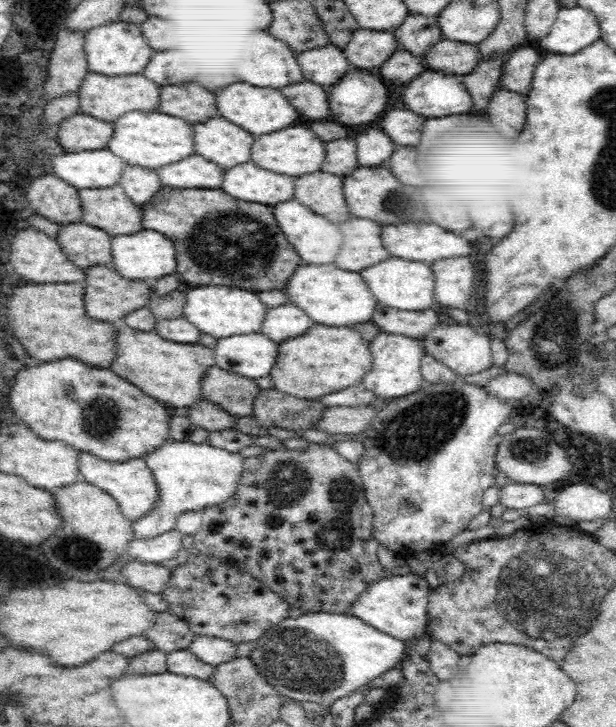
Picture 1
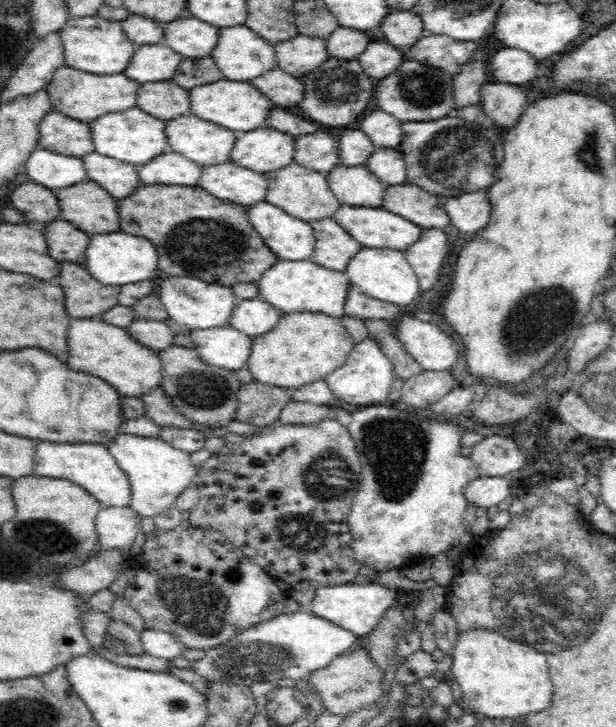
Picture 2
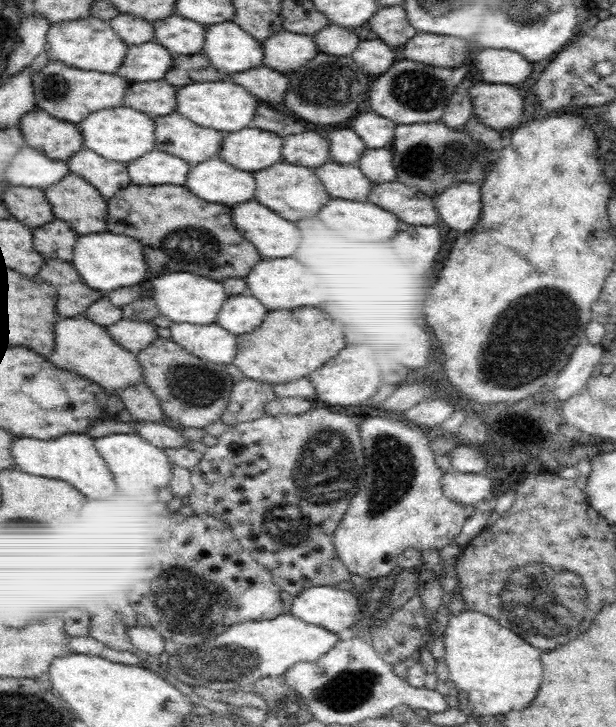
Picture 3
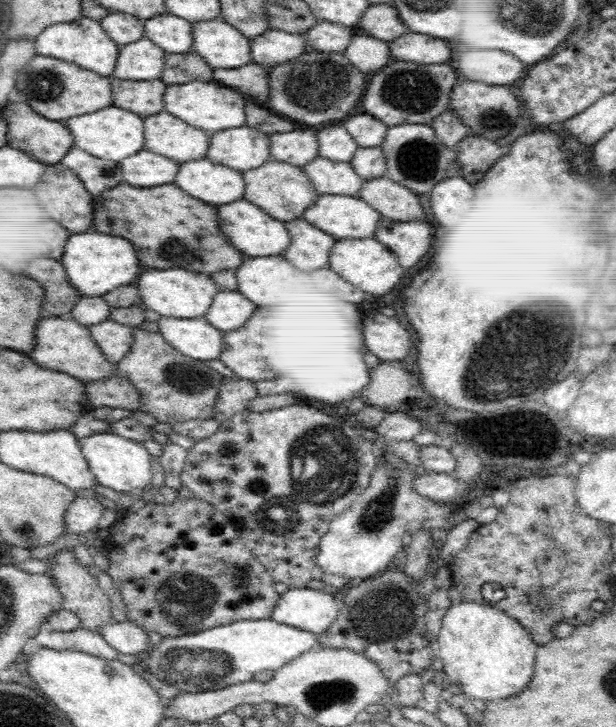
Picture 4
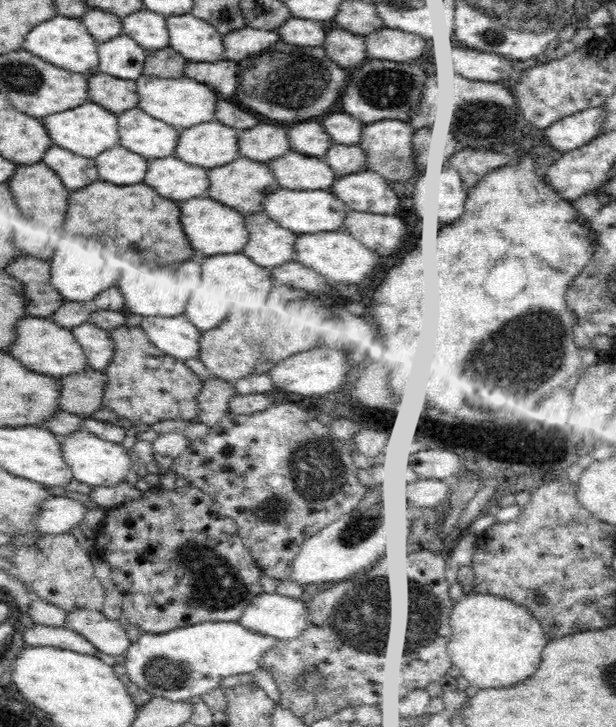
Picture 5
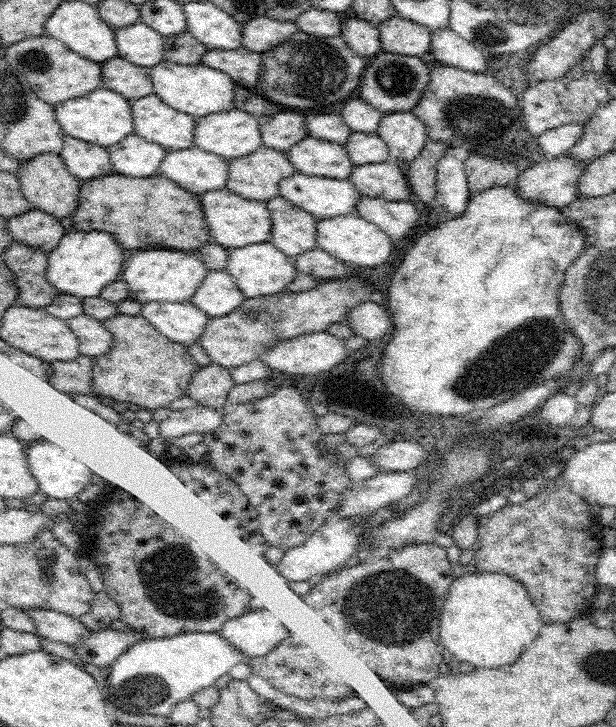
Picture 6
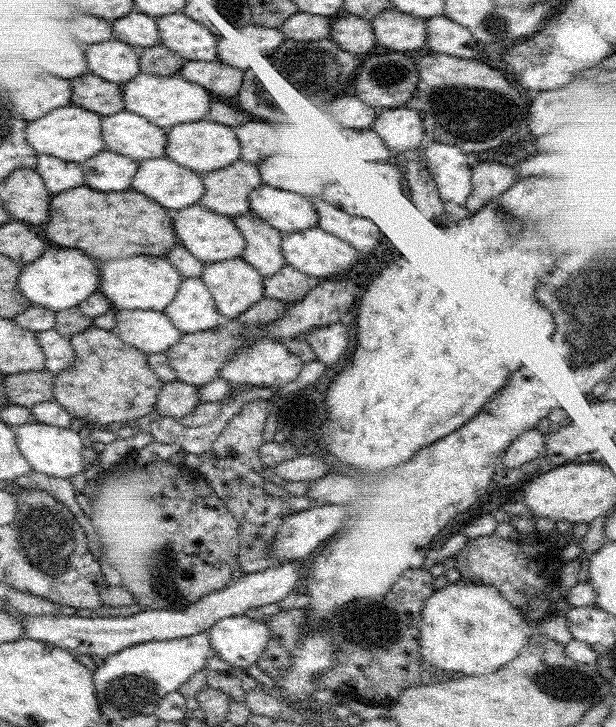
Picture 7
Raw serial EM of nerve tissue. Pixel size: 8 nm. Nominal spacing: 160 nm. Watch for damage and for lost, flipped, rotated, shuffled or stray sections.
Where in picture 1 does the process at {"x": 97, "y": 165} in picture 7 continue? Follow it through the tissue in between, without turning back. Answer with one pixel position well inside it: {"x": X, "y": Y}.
{"x": 197, "y": 172}

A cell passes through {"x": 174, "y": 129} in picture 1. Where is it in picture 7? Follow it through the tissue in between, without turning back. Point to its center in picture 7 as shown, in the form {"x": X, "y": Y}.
{"x": 70, "y": 133}

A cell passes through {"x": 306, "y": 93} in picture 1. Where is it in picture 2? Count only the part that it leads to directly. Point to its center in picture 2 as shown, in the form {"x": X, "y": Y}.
{"x": 283, "y": 90}

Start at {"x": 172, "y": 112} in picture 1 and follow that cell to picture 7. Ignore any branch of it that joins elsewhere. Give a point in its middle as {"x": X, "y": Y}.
{"x": 93, "y": 93}

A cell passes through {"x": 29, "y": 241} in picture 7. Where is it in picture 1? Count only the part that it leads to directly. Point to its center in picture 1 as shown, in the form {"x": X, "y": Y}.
{"x": 86, "y": 246}

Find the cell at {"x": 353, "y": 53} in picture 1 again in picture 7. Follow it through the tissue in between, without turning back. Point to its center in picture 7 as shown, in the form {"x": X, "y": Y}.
{"x": 304, "y": 27}

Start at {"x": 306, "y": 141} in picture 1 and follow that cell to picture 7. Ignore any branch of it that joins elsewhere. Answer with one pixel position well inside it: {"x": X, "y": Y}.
{"x": 208, "y": 146}

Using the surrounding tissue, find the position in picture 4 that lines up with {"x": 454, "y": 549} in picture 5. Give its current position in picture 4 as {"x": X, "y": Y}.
{"x": 440, "y": 547}

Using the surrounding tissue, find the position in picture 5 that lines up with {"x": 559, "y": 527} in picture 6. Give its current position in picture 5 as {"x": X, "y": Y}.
{"x": 561, "y": 541}

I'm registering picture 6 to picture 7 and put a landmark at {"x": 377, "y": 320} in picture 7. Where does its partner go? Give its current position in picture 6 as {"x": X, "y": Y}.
{"x": 402, "y": 296}

